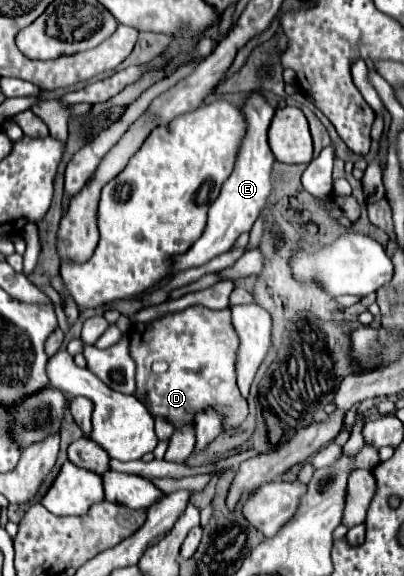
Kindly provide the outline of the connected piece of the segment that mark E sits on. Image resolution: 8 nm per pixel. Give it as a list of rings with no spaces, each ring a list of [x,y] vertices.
[[[252,93],[244,105],[244,115],[248,119],[248,133],[246,139],[240,147],[240,155],[236,159],[236,167],[232,171],[232,175],[224,181],[222,191],[218,195],[218,199],[210,205],[208,211],[208,225],[202,233],[202,237],[182,255],[176,255],[170,263],[170,273],[176,275],[180,271],[192,269],[192,267],[200,267],[204,263],[208,263],[210,259],[230,251],[236,243],[236,239],[250,231],[254,221],[258,219],[262,207],[266,205],[270,193],[272,193],[272,173],[274,173],[274,165],[276,165],[276,157],[268,145],[268,127],[272,123],[274,117],[274,107],[270,107],[262,95]]]

